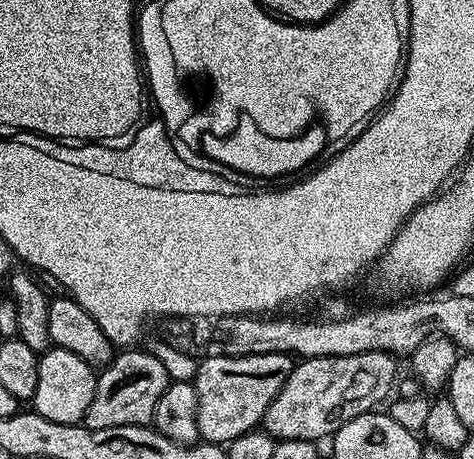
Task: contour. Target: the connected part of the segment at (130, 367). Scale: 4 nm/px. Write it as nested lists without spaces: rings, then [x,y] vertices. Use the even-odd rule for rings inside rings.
[[[138,350],[119,351],[98,372],[96,394],[92,394],[92,406],[88,406],[84,421],[86,427],[104,430],[108,426],[140,426],[153,421],[156,402],[160,402],[160,394],[164,394],[166,387],[172,383],[172,375],[160,357],[150,352],[134,351]]]

